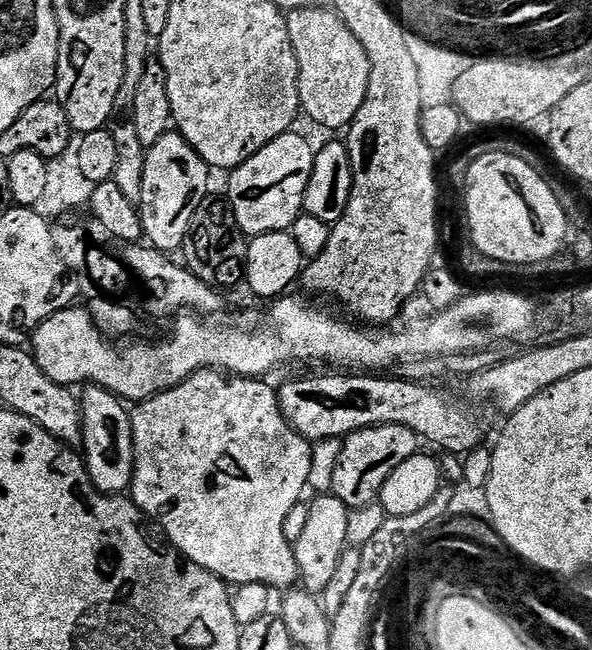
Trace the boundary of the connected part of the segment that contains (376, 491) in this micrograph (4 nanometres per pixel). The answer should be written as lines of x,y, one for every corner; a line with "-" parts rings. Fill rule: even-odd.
379,424
373,428
363,428
343,437
342,454
334,466
331,495
337,496
349,510
364,508
379,497
382,486
406,458
417,455
422,441
406,426

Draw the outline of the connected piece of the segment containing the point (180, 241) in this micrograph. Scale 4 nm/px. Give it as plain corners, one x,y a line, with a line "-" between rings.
169,130
154,142
152,148
144,153
144,169
142,170
142,194
140,195
140,221
144,231
143,239
153,248
165,254
179,253
184,247
184,239
190,226
190,218
194,218
194,210
209,195
208,175
210,169
207,162
186,142
186,138
175,130

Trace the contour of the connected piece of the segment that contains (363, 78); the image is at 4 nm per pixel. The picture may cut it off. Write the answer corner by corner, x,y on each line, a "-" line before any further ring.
331,7
299,8
286,16
290,42
298,58
300,107
324,128
347,129
366,98
370,82
370,58
354,38
350,26

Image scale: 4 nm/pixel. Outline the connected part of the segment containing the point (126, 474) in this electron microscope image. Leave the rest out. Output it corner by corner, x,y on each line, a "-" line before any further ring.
88,386
83,392
79,397
80,423
84,426
82,459
88,469
88,476
100,492
108,495
125,493
131,487
132,459
136,453
129,409
125,401
102,387

